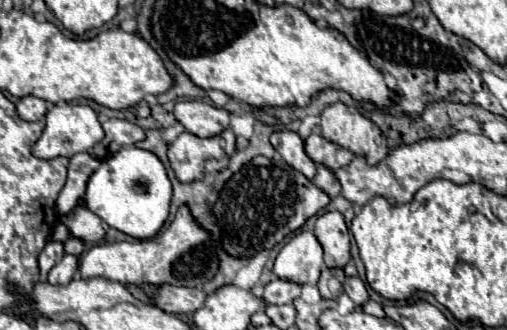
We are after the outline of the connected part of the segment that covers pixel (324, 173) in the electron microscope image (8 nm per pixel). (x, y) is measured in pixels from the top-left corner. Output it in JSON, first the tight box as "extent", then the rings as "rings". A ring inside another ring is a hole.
{"extent":[313,166,341,198],"rings":[[[319,166],[319,168],[317,168],[317,176],[315,176],[313,182],[315,182],[317,188],[321,188],[329,198],[335,198],[335,196],[341,194],[341,184],[339,184],[339,180],[337,180],[337,178],[333,176],[333,172],[331,172],[329,168],[325,168],[325,166]]]}

